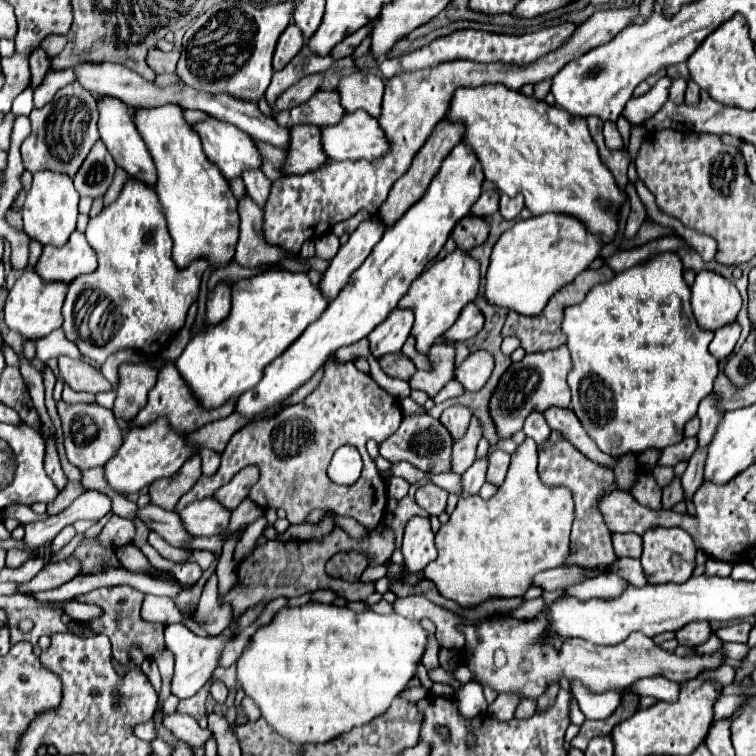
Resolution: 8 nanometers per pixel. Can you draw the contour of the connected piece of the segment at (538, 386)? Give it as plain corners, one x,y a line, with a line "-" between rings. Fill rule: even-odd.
559,346
545,352
525,354
521,362
513,362
505,378
501,376
499,386
491,398
491,416
495,420
497,432
501,438
511,438
513,432
521,430
527,414
531,410
545,412
549,406
569,406
571,390
567,384
567,372
571,370
571,358
567,346

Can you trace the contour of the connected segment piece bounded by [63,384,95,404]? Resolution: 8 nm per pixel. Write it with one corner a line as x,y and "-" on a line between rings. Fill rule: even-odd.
65,384
65,388
63,388
63,400
67,404
77,404
77,402
93,402
95,398
91,394
87,394
87,392
75,392
75,390
69,388
69,384

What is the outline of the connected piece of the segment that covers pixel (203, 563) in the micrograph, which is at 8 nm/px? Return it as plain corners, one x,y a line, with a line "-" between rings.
205,550
205,552
195,552
189,560
197,562
203,570
207,570
207,568
211,568
211,566
215,564
215,560
217,560
217,558
215,558
215,554
213,554
213,552
207,552
207,550

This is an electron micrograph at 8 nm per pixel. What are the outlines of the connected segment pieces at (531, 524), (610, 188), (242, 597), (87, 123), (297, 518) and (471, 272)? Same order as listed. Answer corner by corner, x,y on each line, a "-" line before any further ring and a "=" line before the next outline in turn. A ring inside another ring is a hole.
525,438
523,444
511,454
511,464
507,476
493,498
483,500
479,494
459,496
457,508
451,514
451,520
443,524
435,536
439,556
427,564
423,576
437,584
437,590
461,606
475,606
477,602
487,600
489,596
523,596
537,572
565,564
569,558
569,534
573,522
573,500
571,492
563,486
545,486
537,474
537,444
531,438
=
503,84
457,88
445,118
463,124
463,144
475,152
485,178
511,198
523,194
531,214
567,212
583,220
605,244
615,238
617,216
613,212
625,202
625,192
601,162
585,118
=
335,528
327,538
317,540
317,542
277,542
269,540
263,546
257,546
251,556
247,556
237,570
237,584
233,590
225,596
225,602
233,604
235,616
243,612
245,608
251,608
259,602
269,602
279,596
301,596
305,592
315,592
317,588
331,588
339,592
339,596
345,596
349,602
353,600
367,600
375,592
375,582
345,582
327,576
325,572
325,562
329,556
329,550
355,550
363,552
369,558
369,566
379,566
387,562
393,554
393,532
387,528
383,534
377,534
371,530
371,536
365,540
353,540
349,538
341,528
=
79,82
67,84
53,96
49,104
45,104
39,110
33,110
29,118
31,118
33,130
21,146
25,170
29,172
53,170
73,178
75,172
79,170
79,164
83,164
87,152
91,150
91,144
95,144
95,140
99,138
99,132
97,132
99,114
97,114
97,104
91,92
85,90
=
329,360
325,368
321,384
303,402
285,406
279,414
235,432
223,450
219,470
213,476
201,476
197,484
177,502
175,512
181,512
195,500
213,496
241,468
255,464
261,470
261,478
249,492
249,498
261,508
285,508
291,524
301,524
313,510
319,508
333,510
339,516
351,516
363,526
375,528
385,516
387,484
373,458
367,454
367,440
373,438
381,444
397,432
403,420
399,400
383,390
371,374
357,370
353,362
-
345,444
355,446
363,458
361,478
351,486
339,486
327,476
327,466
335,450
=
453,250
445,258
433,262
425,272
421,272
409,286
407,296
401,298
401,308
413,308
415,312
415,324
411,334
417,338
417,350
421,354
427,354
427,348
443,334
447,332
453,322
457,320
459,312
477,298
479,294
479,282
481,282
481,268
479,260
469,256
465,250

